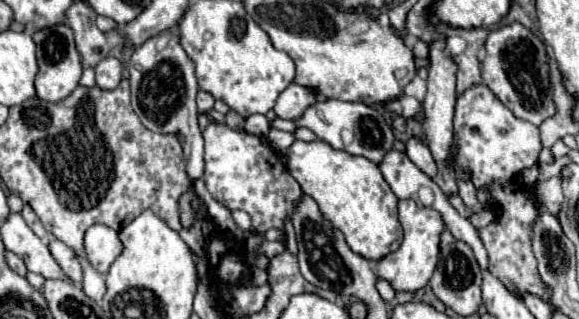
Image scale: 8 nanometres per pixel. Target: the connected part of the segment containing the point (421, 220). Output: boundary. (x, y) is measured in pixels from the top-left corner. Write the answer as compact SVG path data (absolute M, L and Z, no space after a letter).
M399 200L399 222L403 226L401 248L377 262L377 276L387 280L393 286L393 290L397 290L397 292L401 292L401 290L415 292L429 282L429 278L435 270L439 242L441 242L441 234L443 234L445 226L443 226L443 218L437 210L417 206L411 200Z

